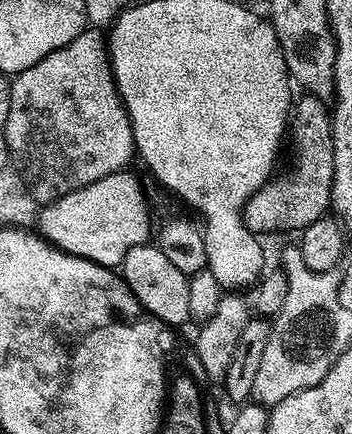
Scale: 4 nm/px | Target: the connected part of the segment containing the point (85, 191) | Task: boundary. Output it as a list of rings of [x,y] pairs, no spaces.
[[[131,172],[104,176],[104,180],[96,180],[92,184],[84,184],[84,188],[76,188],[55,202],[45,203],[36,215],[36,230],[46,241],[69,254],[92,260],[101,266],[121,267],[124,256],[132,252],[132,248],[145,246],[151,241],[150,206],[146,203],[146,194],[142,191],[142,182]]]

